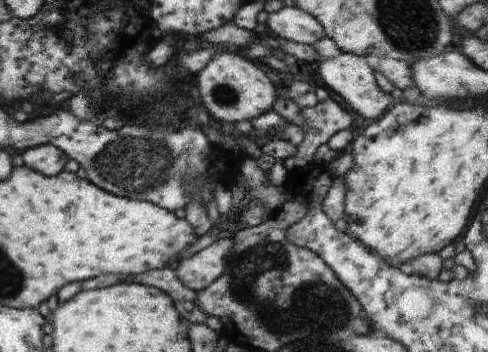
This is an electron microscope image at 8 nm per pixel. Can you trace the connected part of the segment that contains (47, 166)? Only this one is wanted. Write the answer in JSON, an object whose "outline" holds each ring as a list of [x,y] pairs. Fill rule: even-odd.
{"outline":[[[40,145],[29,148],[22,154],[24,156],[24,164],[36,172],[42,172],[46,176],[56,176],[62,172],[64,164],[69,159],[62,150],[48,145]]]}

